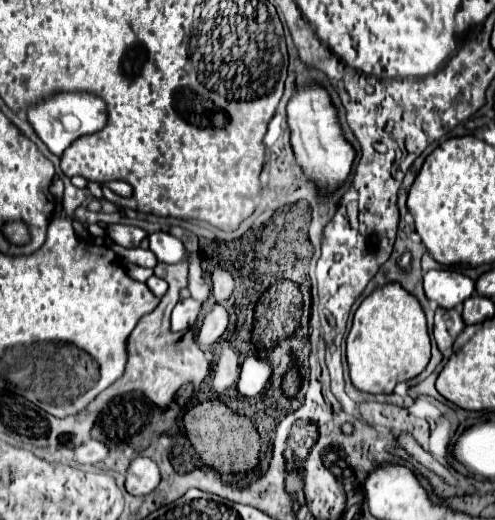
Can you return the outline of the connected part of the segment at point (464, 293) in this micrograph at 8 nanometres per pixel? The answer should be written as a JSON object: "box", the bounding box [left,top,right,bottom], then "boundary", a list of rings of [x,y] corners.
{"box":[425,270,475,308],"boundary":[[[429,270],[425,274],[425,294],[441,308],[455,308],[475,290],[475,282],[455,270]]]}

